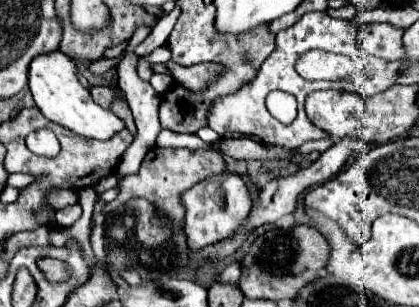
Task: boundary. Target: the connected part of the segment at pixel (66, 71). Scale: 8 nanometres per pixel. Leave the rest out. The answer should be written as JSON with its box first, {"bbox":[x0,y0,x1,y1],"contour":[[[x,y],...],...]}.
{"bbox":[29,50,126,140],"contour":[[[61,50],[35,56],[29,66],[29,90],[33,94],[33,100],[35,100],[37,108],[51,122],[61,124],[85,138],[107,140],[107,138],[111,138],[111,134],[126,128],[125,122],[119,116],[115,116],[113,112],[103,110],[101,106],[97,106],[93,102],[91,94],[81,86],[79,74],[81,74],[81,68],[77,66],[77,62],[71,56],[63,54]]]}

